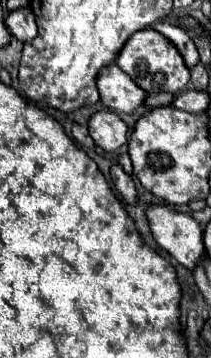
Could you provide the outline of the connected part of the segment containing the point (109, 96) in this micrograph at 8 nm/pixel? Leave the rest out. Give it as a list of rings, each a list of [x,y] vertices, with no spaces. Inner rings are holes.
[[[108,63],[98,73],[96,87],[100,101],[116,113],[134,115],[146,97],[146,93],[140,91],[140,87],[116,63]]]

